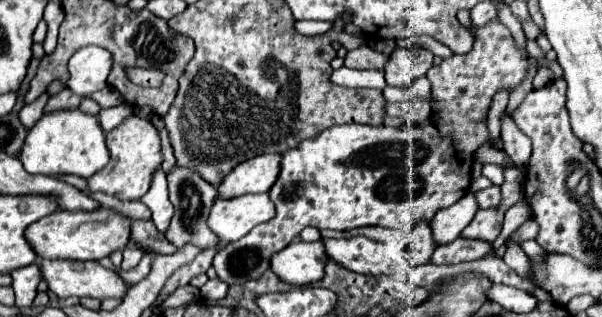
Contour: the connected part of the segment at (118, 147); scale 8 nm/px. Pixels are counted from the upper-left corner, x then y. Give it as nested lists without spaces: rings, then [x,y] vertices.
[[[132,115],[122,125],[106,133],[106,145],[110,149],[110,163],[108,167],[104,167],[104,171],[98,171],[96,175],[92,175],[92,179],[88,179],[88,191],[106,193],[118,197],[120,201],[140,199],[150,187],[152,171],[162,163],[158,131],[148,119],[140,119]]]

